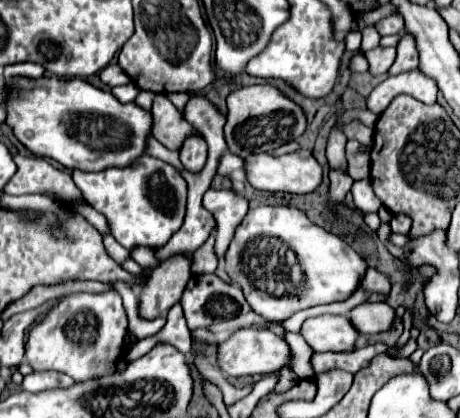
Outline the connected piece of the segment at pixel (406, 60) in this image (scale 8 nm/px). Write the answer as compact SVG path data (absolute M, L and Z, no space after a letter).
M404 30L402 32L402 40L398 44L398 54L396 60L392 64L392 68L388 70L388 76L396 76L396 74L404 74L410 72L412 68L418 66L418 58L416 58L416 44L412 40L412 36Z

